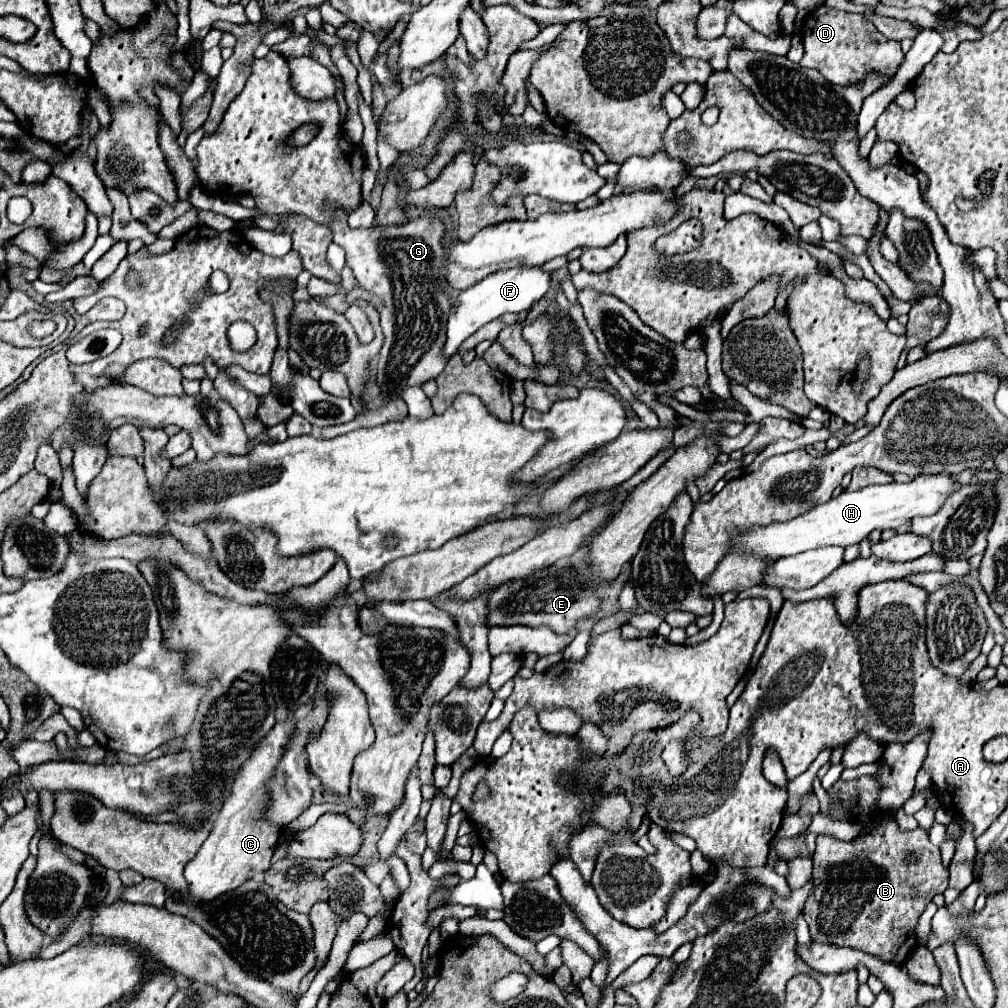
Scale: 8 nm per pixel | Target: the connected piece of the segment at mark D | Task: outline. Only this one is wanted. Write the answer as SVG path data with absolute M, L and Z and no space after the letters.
M819 6L807 16L803 24L803 46L805 54L799 64L803 68L819 70L831 84L853 84L869 70L891 76L905 60L899 40L885 38L871 20L861 14L849 14L827 6Z

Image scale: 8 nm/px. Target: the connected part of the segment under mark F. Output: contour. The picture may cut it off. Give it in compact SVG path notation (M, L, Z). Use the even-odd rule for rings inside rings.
M519 266L519 268L509 268L509 270L499 270L495 274L489 274L487 278L483 278L475 286L463 290L457 296L457 304L449 316L445 354L453 356L459 348L459 344L465 338L469 338L485 322L491 322L505 312L519 314L519 312L529 310L539 298L545 296L549 286L551 286L551 272L545 272L541 266Z

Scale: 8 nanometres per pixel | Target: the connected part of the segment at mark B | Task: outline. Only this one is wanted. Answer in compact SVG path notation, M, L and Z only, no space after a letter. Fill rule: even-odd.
M861 776L857 780L849 782L835 782L829 788L829 796L841 804L843 808L849 810L851 820L859 820L863 824L863 832L859 838L851 842L841 842L831 836L817 836L817 848L813 854L813 878L815 878L815 890L811 892L811 898L807 900L807 906L803 910L803 916L809 924L811 938L815 942L825 942L825 944L837 944L837 946L847 946L855 950L863 950L867 954L875 954L877 958L887 958L887 962L903 964L909 958L909 952L913 952L917 944L915 936L915 926L919 922L919 916L923 914L925 906L933 900L935 894L941 894L947 890L949 882L949 870L941 864L941 852L937 846L929 842L929 836L925 830L915 828L913 832L903 832L887 812L879 812L875 808L875 798L877 798L879 782L873 776ZM913 852L917 856L915 862L907 864L905 856ZM917 886L919 898L911 898L911 888ZM877 912L877 920L871 920L871 914Z

